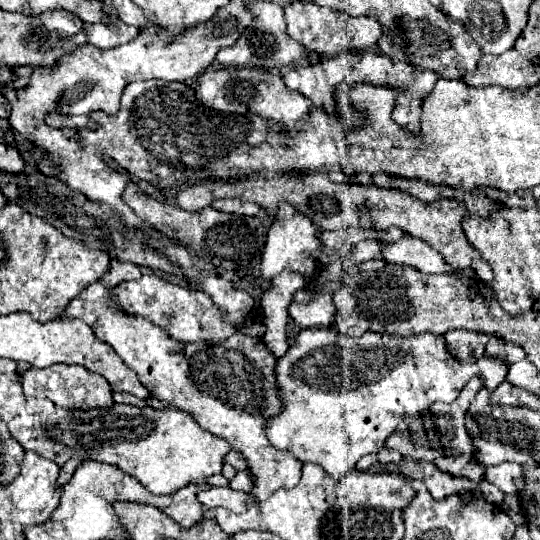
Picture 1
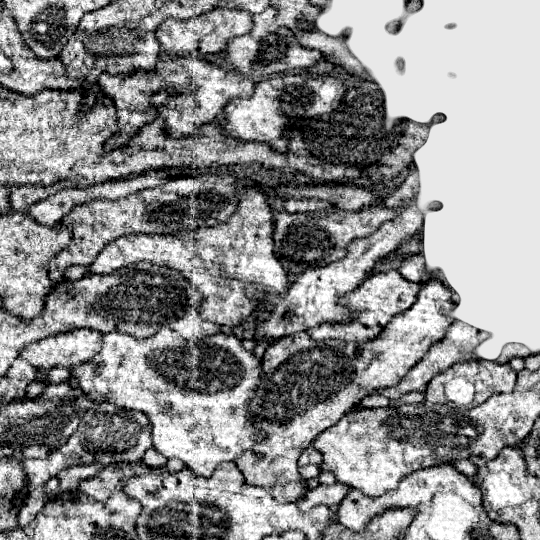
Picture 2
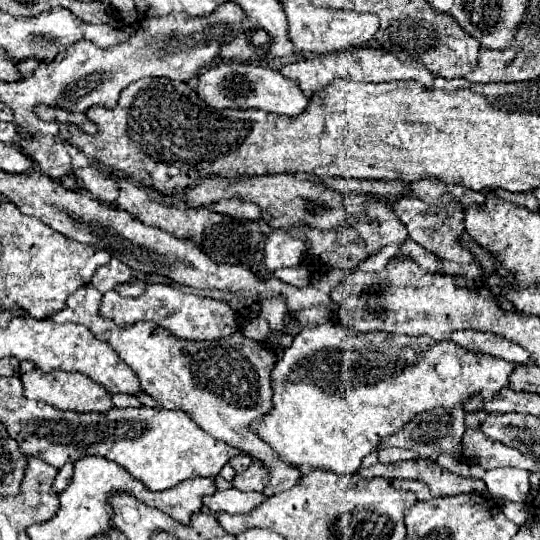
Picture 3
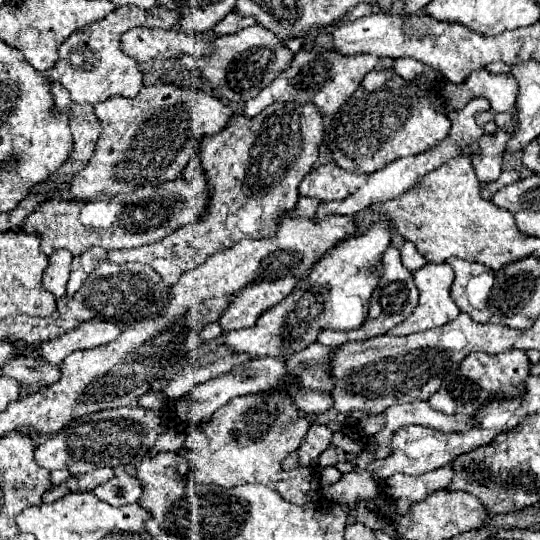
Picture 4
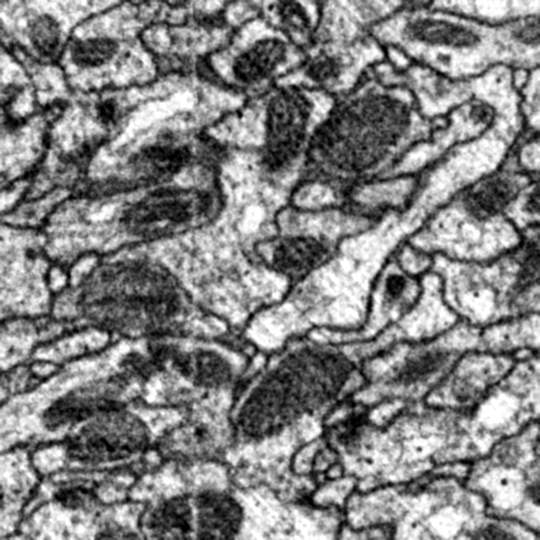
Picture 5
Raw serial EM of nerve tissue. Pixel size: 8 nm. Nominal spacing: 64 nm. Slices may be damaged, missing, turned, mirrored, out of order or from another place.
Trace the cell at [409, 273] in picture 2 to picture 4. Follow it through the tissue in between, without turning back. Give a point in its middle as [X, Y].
[410, 259]

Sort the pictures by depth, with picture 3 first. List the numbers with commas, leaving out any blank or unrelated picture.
3, 1, 2, 5, 4

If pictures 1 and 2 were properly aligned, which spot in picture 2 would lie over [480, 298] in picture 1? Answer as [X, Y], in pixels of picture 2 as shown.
[59, 298]

